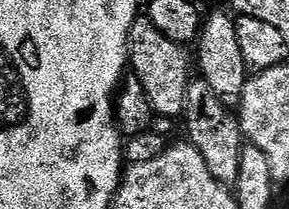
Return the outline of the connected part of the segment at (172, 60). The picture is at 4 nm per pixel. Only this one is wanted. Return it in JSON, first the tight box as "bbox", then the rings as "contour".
{"bbox":[129,16,192,117],"contour":[[[145,16],[134,20],[129,32],[129,67],[137,76],[158,116],[179,117],[185,111],[186,90],[190,81],[188,62],[192,60],[183,45],[172,42]]]}

